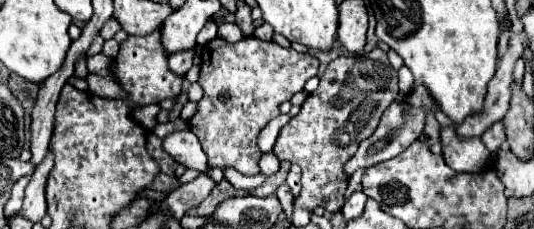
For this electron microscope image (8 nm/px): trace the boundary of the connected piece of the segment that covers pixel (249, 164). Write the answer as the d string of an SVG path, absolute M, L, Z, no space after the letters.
M213 38L205 50L203 50L203 62L201 62L201 74L199 74L199 86L203 88L205 96L197 104L197 114L189 120L189 130L197 134L207 158L209 166L227 168L233 166L241 174L253 176L259 174L259 158L261 152L257 148L257 136L263 130L263 126L279 114L279 104L289 100L295 92L301 92L305 82L311 76L317 76L319 60L311 54L295 52L293 48L281 48L273 40L260 40L259 38L243 38L235 44Z

